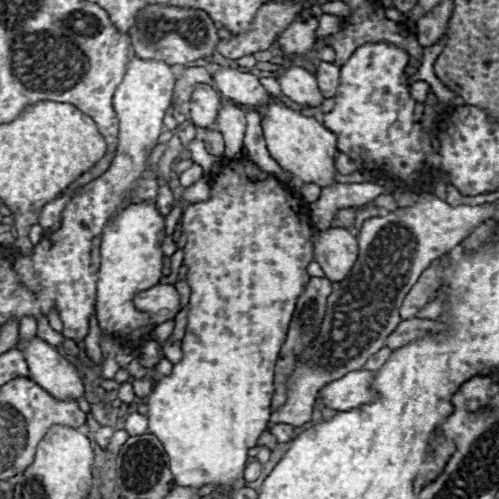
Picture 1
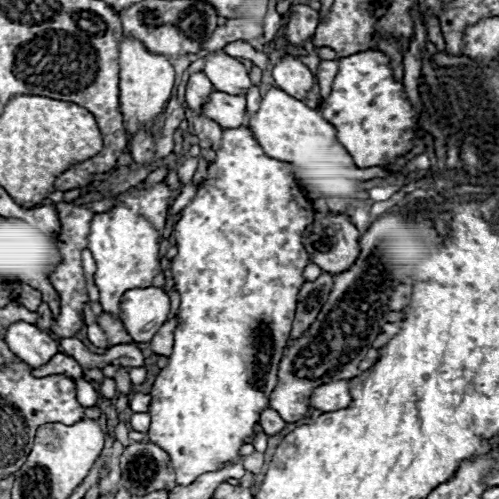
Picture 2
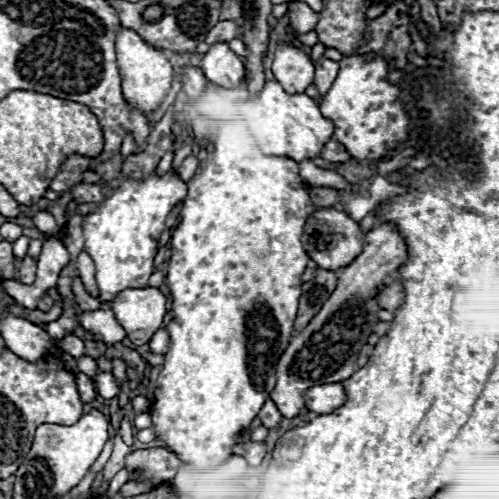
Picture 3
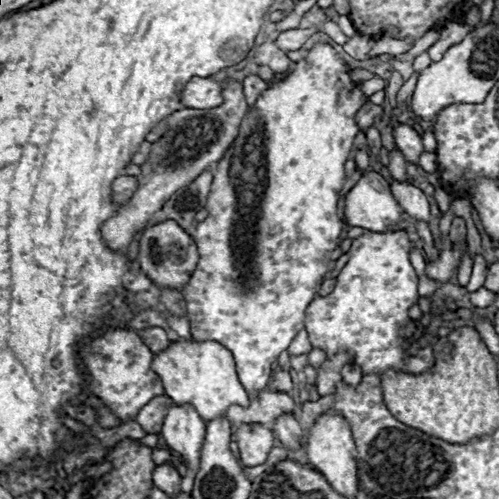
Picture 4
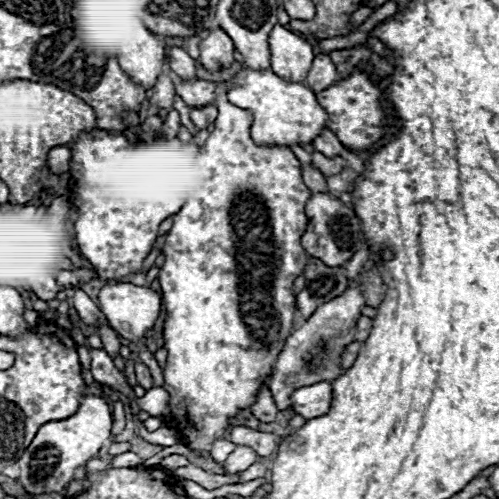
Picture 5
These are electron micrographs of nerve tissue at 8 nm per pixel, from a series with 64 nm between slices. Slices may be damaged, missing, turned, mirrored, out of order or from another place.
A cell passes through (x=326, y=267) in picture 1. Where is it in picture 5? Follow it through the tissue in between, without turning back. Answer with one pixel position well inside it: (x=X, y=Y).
(x=332, y=236)

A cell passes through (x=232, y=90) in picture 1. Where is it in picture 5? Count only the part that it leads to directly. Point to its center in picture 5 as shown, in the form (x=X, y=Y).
(x=216, y=48)

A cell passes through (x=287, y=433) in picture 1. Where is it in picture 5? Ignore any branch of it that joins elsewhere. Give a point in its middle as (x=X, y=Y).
(x=265, y=410)

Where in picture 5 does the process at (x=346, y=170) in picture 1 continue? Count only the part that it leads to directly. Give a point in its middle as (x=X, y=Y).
(x=328, y=143)

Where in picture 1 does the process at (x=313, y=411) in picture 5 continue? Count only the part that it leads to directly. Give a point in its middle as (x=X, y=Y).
(x=346, y=394)

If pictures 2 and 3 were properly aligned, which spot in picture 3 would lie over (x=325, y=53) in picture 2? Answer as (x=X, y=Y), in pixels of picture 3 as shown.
(x=325, y=53)

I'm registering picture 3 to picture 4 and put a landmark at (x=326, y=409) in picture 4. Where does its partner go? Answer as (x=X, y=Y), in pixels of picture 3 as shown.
(x=153, y=102)

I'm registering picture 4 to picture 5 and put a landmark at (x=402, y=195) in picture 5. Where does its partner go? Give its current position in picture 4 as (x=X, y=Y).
(x=91, y=283)

